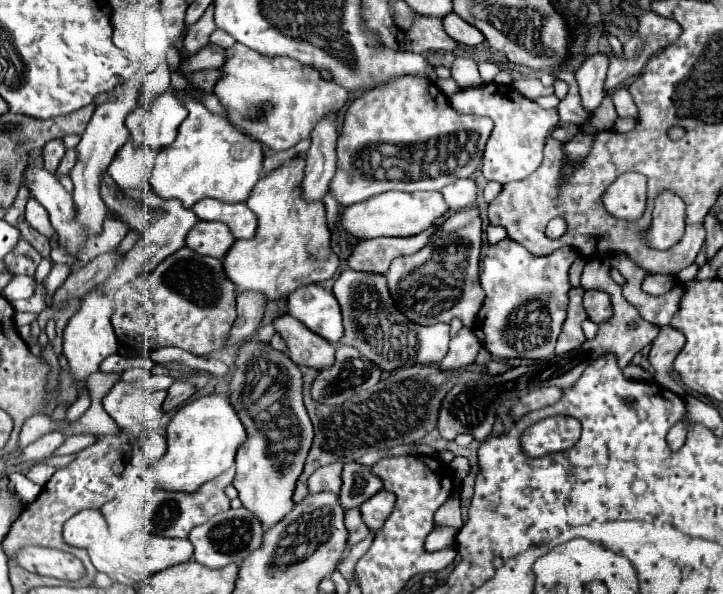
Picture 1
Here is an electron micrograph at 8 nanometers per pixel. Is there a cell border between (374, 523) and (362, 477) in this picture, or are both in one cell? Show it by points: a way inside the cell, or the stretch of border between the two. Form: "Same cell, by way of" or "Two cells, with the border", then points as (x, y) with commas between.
Two cells, with the border (359, 509), (359, 507), (364, 502), (366, 502), (368, 498), (372, 498), (374, 494), (380, 493), (384, 489)

